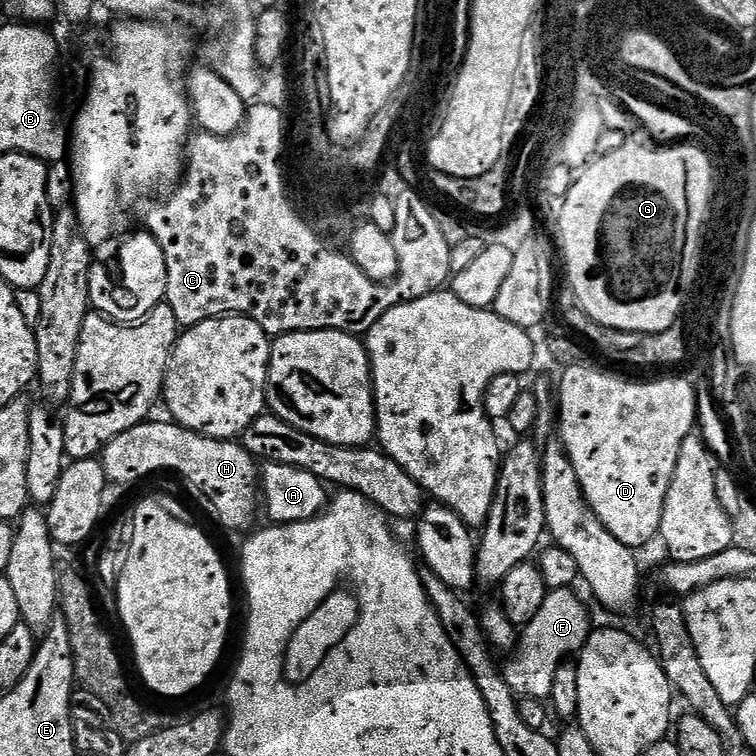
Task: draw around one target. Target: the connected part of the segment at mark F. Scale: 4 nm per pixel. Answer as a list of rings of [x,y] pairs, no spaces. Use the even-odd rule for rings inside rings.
[[[554,588],[544,599],[542,610],[522,628],[522,647],[515,653],[509,664],[503,665],[508,685],[516,691],[517,697],[544,700],[551,697],[556,677],[571,654],[579,653],[588,637],[594,631],[592,620],[584,609],[584,604],[575,596],[572,588]],[[524,644],[524,649],[523,648]],[[521,651],[521,652],[520,652]],[[520,652],[520,653],[519,653]]]

